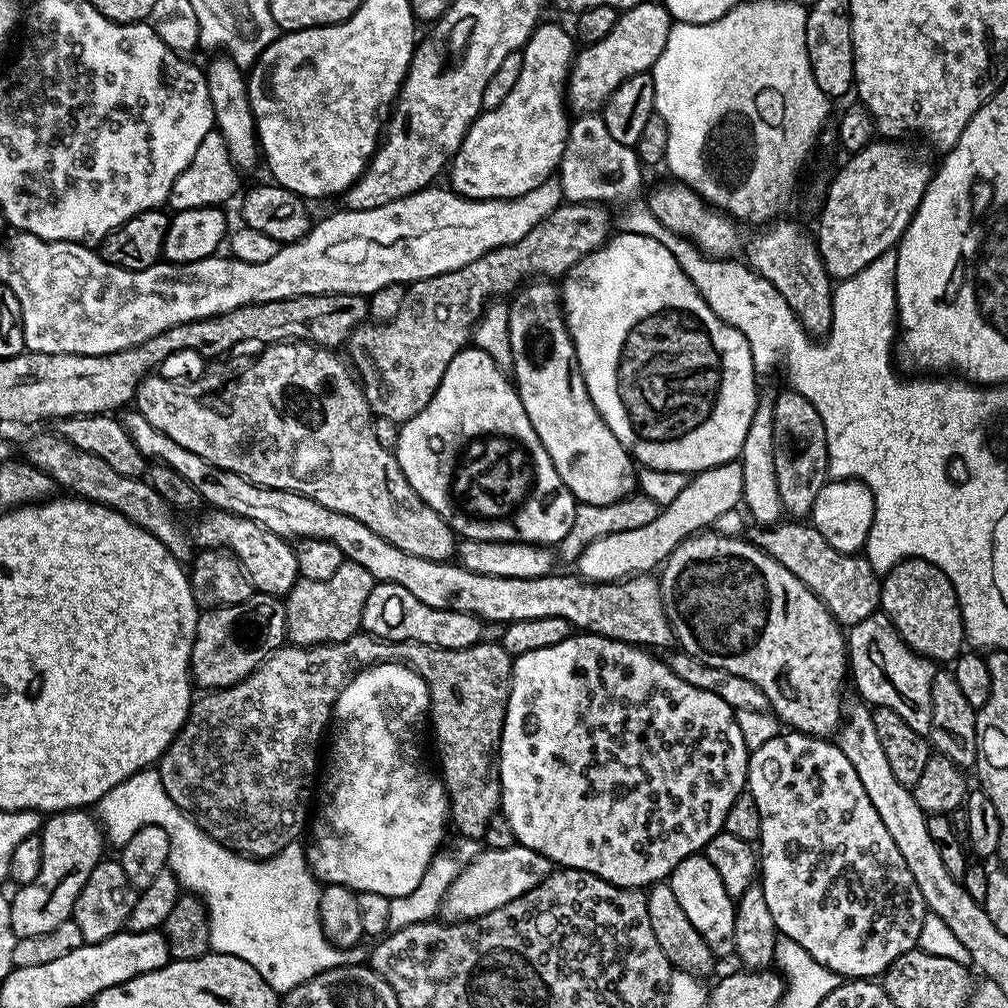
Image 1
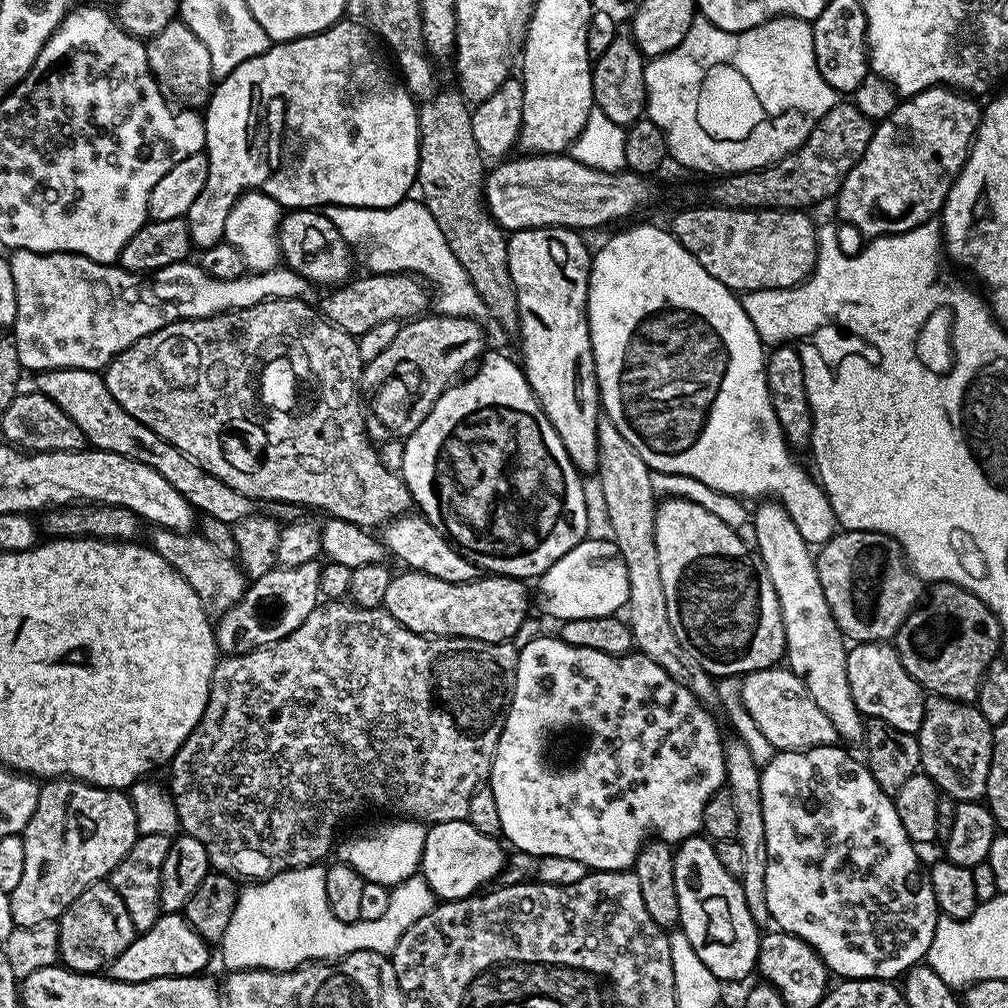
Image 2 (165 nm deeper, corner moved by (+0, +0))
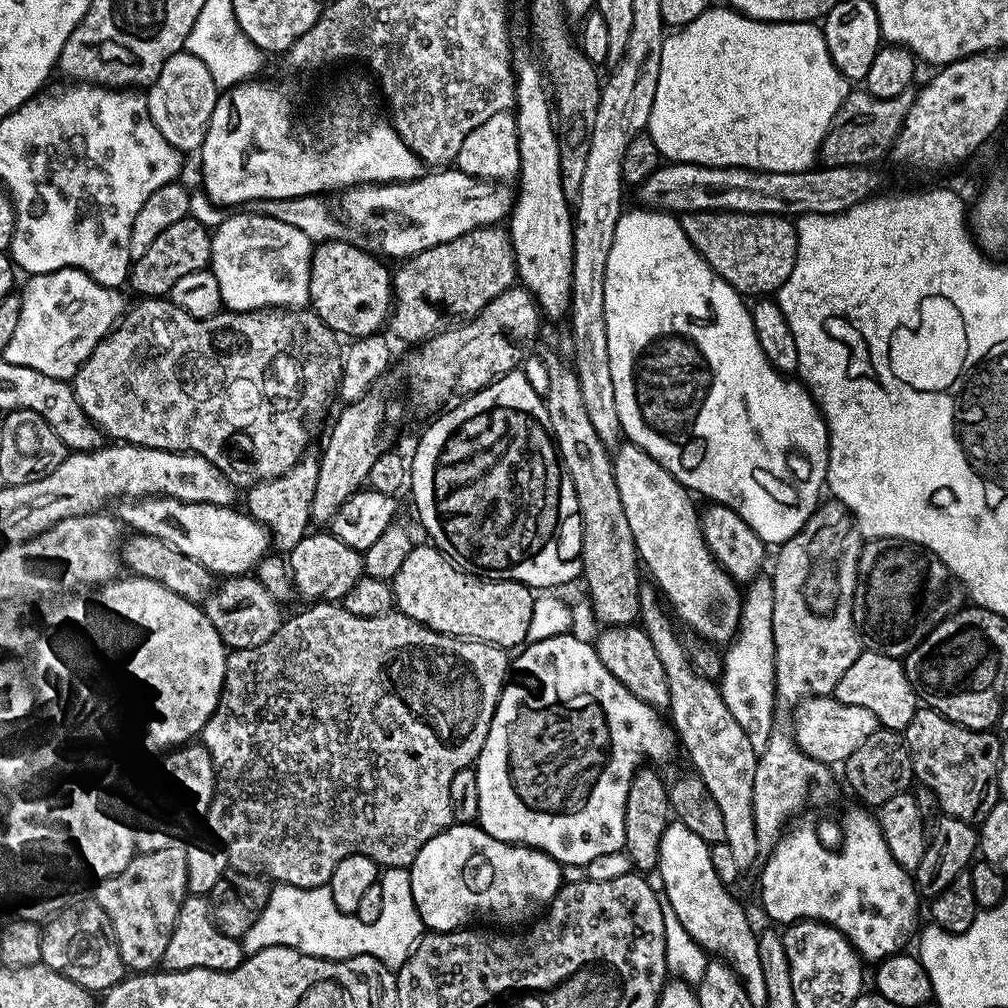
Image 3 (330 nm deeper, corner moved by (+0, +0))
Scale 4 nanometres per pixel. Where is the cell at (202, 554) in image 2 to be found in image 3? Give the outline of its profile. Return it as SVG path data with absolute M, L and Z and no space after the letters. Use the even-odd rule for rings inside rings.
M245 574L227 577L221 584L224 585L221 588L219 585L202 607L210 622L219 630L225 649L262 646L262 642L274 638L282 623L282 604L274 598L274 594L270 594L270 590L266 590L263 579Z

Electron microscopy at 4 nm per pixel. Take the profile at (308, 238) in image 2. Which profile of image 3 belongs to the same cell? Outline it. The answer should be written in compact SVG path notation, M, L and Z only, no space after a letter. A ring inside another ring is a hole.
M347 239L327 240L313 249L308 296L311 309L337 335L370 336L391 317L394 306L391 271L374 255L348 243Z

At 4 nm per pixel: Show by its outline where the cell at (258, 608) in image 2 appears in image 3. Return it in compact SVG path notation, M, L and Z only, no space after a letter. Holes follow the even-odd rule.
M312 530L301 538L292 552L286 556L292 581L296 584L296 591L308 602L340 602L343 601L346 590L358 582L360 576L365 575L364 557L355 548L346 546L328 530Z

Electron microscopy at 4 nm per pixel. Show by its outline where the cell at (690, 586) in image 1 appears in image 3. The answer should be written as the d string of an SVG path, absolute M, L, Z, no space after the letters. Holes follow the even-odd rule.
M631 442L621 443L615 449L612 469L618 482L618 494L622 497L622 510L626 510L626 522L630 522L630 534L634 534L639 563L646 569L647 575L649 572L656 579L655 587L666 600L668 595L667 603L675 619L693 628L701 641L713 646L730 645L740 627L742 592L736 589L739 588L737 581L712 557L712 551L708 549L700 529L700 512L692 505L693 497L688 489L677 482L657 460L650 458L646 450Z

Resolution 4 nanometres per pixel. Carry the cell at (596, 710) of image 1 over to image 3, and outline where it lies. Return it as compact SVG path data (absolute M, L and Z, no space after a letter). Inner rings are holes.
M565 634L563 636L555 636L554 638L546 638L542 642L534 642L533 644L528 644L527 647L523 649L524 653L520 657L513 659L510 664L510 679L505 683L502 694L500 695L500 701L496 707L496 713L494 718L490 722L490 730L486 734L486 742L482 746L480 751L480 756L475 762L474 771L476 773L476 811L474 813L475 819L478 821L478 826L486 834L490 834L494 838L499 840L504 840L508 844L523 844L530 848L536 848L539 852L545 852L548 856L552 856L554 859L560 861L561 865L568 866L568 864L579 864L579 866L585 866L592 859L601 857L602 854L614 854L615 852L621 851L624 846L624 814L623 811L618 810L618 794L623 794L630 790L630 782L634 778L637 768L641 767L648 762L656 762L652 760L668 760L672 755L675 754L676 748L678 752L678 737L669 721L664 720L659 711L650 707L646 702L642 702L642 698L638 698L634 694L630 694L630 690L626 690L626 686L622 686L622 682L618 682L618 678L614 678L614 674L610 674L610 670L606 670L606 666L602 666L602 662L598 658L595 647L591 643L588 644L584 640L579 640L576 634Z

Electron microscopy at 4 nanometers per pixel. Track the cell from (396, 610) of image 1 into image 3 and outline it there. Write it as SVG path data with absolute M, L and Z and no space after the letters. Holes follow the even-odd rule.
M413 546L410 554L406 555L402 568L391 579L395 607L404 615L414 618L414 622L425 624L430 630L447 636L484 640L487 644L496 644L505 650L512 650L515 644L523 645L526 641L526 629L530 626L533 589L513 580L486 580L472 572L464 572L457 564L453 564L439 548L427 547Z

